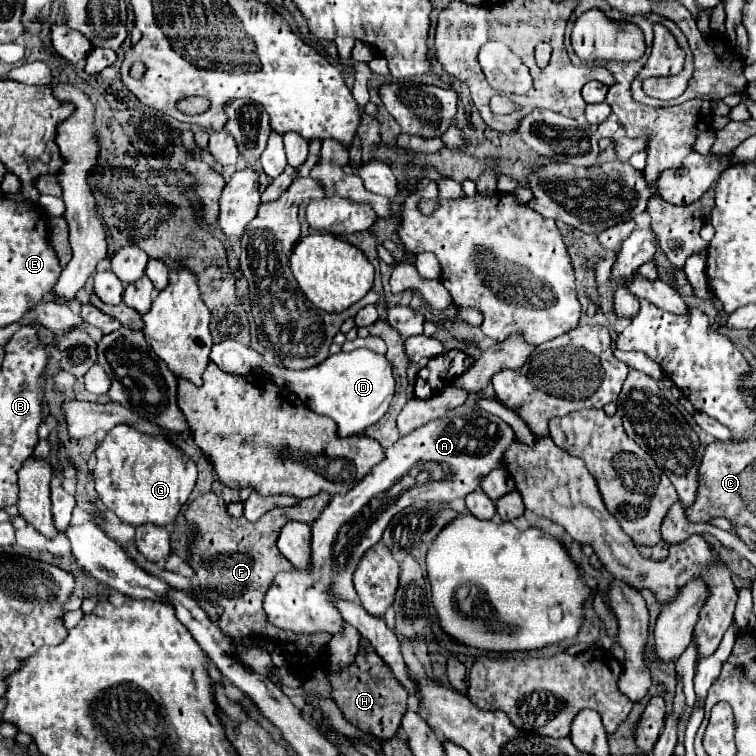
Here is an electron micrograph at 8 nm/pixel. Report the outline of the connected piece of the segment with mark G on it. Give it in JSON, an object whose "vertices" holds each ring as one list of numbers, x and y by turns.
{"vertices":[[119,424,107,432,103,444,95,450,95,458,93,478,101,504,107,510,111,508,121,522,135,528,139,526,135,544,147,560,155,564,165,560,171,552,169,534,159,526,173,524,181,506,187,502,197,480,195,462,167,438,149,436,125,424]]}

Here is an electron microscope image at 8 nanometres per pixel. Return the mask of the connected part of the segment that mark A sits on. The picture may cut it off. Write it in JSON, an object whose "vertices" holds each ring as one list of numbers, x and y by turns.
{"vertices":[[463,404,447,416,417,428,409,436,399,438,393,446,385,450,385,460,377,464,355,488,351,488,345,496,335,494,331,496,329,506,321,512,321,516,311,524,311,544,309,544,309,568,299,570,293,568,289,572,279,572,269,586,263,598,263,610,267,622,281,628,291,630,295,634,339,634,343,630,343,618,335,606,335,600,357,600,353,588,353,572,361,560,361,556,381,540,383,530,387,528,389,520,401,512,403,508,411,506,415,500,455,500,465,498,467,494,475,492,481,486,481,480,495,468,501,468,505,450,515,442,515,432,509,424,505,424,499,416,485,412,475,404]]}

